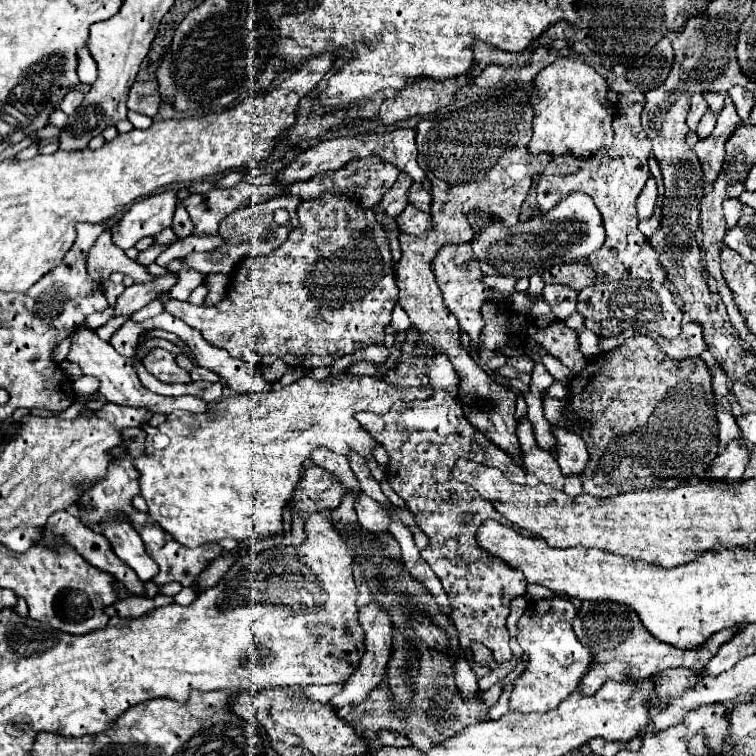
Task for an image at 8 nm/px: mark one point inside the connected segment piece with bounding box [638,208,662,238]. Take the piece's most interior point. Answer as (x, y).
(648, 227)

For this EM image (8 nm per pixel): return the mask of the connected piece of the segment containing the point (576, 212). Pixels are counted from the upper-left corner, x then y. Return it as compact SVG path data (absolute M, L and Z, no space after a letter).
M582 192L570 194L558 206L554 206L554 210L546 212L546 216L532 218L532 220L526 220L526 222L518 222L516 226L510 226L510 228L506 228L502 224L494 224L488 214L478 214L478 216L470 214L470 222L480 222L476 226L478 232L476 232L474 240L472 240L472 250L474 250L474 254L478 258L484 274L530 278L534 272L538 272L542 268L550 268L554 264L580 262L582 258L586 258L586 254L596 252L604 242L604 226L602 226L602 218L598 214L598 208L594 206L592 198L588 194L582 194Z

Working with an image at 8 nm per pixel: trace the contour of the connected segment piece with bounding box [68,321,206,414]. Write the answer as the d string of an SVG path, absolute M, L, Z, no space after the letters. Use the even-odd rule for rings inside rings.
M85 321L78 326L78 330L80 330L80 332L76 334L76 340L74 340L72 348L70 348L68 360L70 360L72 364L78 364L80 370L82 370L82 374L94 376L94 378L100 380L98 392L100 392L100 396L104 396L104 400L114 402L114 404L124 404L124 406L142 406L142 408L148 408L148 410L154 412L154 414L158 414L158 412L170 414L170 412L174 412L174 410L178 410L178 408L188 410L188 412L204 412L204 410L206 410L206 402L200 400L200 398L194 398L194 396L178 396L178 398L160 396L160 394L154 394L154 392L150 392L148 388L144 388L142 382L140 382L140 378L138 378L138 372L136 372L136 368L134 368L134 362L140 362L140 358L138 358L140 347L146 352L150 352L154 348L163 348L172 352L175 356L184 354L183 349L174 343L161 338L150 339L138 344L134 356L124 358L122 354L118 354L109 342L99 338L96 331L91 329Z

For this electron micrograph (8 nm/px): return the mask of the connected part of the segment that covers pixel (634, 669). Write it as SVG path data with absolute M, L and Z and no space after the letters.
M582 602L578 616L574 618L574 632L578 634L578 640L582 644L594 650L594 658L598 658L598 662L594 662L594 670L590 670L586 680L582 680L580 688L584 694L594 694L606 680L624 680L630 672L634 674L634 678L648 678L656 674L656 670L664 668L698 670L718 652L722 644L735 636L733 629L725 629L712 634L698 648L679 649L654 638L644 628L638 614L628 606L618 606L618 602Z

